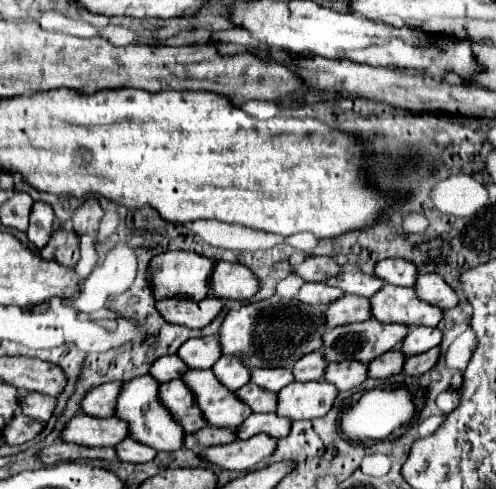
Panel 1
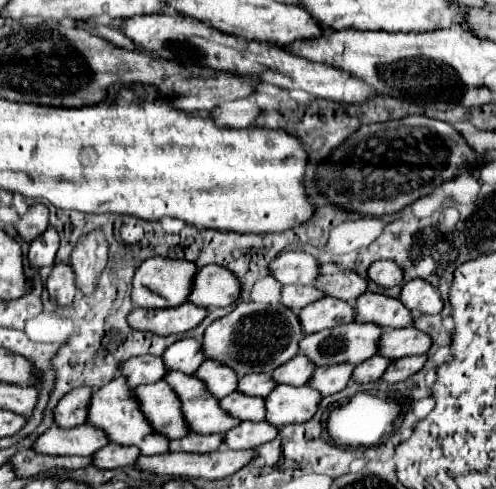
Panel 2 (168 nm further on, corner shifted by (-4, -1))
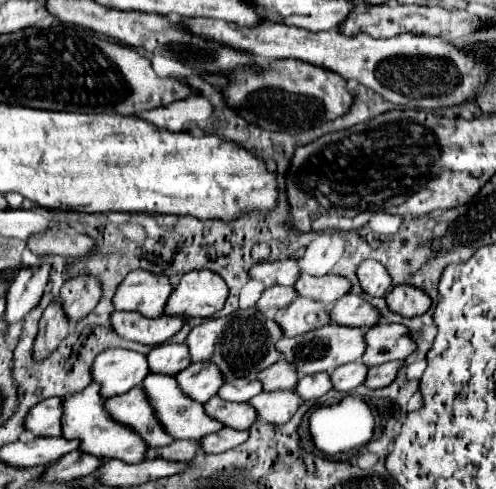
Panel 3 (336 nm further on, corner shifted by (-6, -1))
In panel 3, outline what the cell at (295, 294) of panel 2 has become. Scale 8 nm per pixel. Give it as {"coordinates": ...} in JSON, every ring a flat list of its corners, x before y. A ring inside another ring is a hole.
{"coordinates":[[273,286,263,290,261,298,257,300,257,310,259,312,271,312,271,310,281,310,285,308,285,304,293,302,297,298,297,292,293,292,293,288,289,286]]}

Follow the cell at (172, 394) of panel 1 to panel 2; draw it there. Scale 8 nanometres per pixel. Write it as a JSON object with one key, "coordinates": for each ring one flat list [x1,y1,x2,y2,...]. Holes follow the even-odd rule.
{"coordinates":[[165,380,137,386,135,394,147,420,159,434,165,434,167,438,175,440,191,432,181,412,181,400]]}

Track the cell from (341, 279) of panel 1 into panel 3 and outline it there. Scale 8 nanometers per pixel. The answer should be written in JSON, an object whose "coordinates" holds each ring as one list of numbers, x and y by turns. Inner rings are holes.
{"coordinates":[[301,274,293,284,293,288,301,298,317,300,329,308,333,302,337,302,341,296,349,292,349,280,335,274,325,274,319,278]]}

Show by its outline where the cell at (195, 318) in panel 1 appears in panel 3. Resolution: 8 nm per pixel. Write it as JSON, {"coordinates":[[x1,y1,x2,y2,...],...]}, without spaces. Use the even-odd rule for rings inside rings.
{"coordinates":[[113,312,111,314,111,328,125,340,133,340,139,344,159,346,177,334,185,320,177,320,177,316,155,316,145,318,137,316,137,312]]}

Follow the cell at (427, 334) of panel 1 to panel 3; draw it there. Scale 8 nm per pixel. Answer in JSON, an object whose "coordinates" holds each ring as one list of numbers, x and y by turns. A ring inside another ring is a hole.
{"coordinates":[[379,322,367,328,365,344,367,348,361,360,369,368,391,362,391,360,405,360,415,350,409,330,403,324]]}

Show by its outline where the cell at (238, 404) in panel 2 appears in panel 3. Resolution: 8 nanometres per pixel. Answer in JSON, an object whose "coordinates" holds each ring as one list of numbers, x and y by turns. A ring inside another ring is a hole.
{"coordinates":[[213,396,211,400,207,400,203,404,205,414,215,418,217,422,221,422,223,426,229,426,233,430,247,430,251,426,251,422,257,420,253,408,245,402,245,404,229,404,225,400,221,400,219,396]]}

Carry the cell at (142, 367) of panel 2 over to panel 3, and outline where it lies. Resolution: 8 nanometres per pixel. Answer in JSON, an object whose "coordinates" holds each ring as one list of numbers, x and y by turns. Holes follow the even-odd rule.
{"coordinates":[[123,348,103,350,91,364,93,382,101,384,101,396,117,396,139,386,149,374,149,366,143,354]]}

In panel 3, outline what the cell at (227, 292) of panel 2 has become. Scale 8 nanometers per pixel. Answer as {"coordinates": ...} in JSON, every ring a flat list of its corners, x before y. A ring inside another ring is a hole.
{"coordinates":[[205,270,205,272,187,272,181,276,179,284,173,288,167,304,165,314,171,316,185,316,185,318,213,318,225,304,225,296,229,294,229,288,225,288,225,280,221,276]]}

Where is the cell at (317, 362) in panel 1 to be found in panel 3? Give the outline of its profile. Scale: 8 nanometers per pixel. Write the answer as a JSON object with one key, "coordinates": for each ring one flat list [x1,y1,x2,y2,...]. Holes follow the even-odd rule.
{"coordinates":[[285,360,275,362,273,366,261,370,257,378,263,384,263,392,275,392,275,390,293,390,297,386,297,372,285,364]]}

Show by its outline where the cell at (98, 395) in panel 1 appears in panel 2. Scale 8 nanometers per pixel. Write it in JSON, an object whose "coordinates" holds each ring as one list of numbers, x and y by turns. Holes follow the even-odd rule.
{"coordinates":[[91,386,75,388,67,396,61,398,59,406,55,408,55,424,63,428,73,428,87,422,87,408,91,404]]}

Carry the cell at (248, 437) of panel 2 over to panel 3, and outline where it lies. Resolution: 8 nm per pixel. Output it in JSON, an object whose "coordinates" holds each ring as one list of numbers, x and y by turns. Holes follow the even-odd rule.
{"coordinates":[[221,428,215,434,207,434,199,440,199,446,203,452,207,452,207,440,209,440,209,452,217,454,217,452,225,452,229,448,235,448,239,444,243,444,249,438,247,430,245,432,237,432,233,428]]}

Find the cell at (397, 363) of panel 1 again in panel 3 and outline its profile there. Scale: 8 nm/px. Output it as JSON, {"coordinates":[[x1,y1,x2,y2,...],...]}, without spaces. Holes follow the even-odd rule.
{"coordinates":[[359,360,353,362,353,364,345,364,345,366,335,368,331,372,331,384,339,392,349,392,349,390,363,384,363,380,367,376,367,370,369,368,365,368,365,364,361,364]]}

